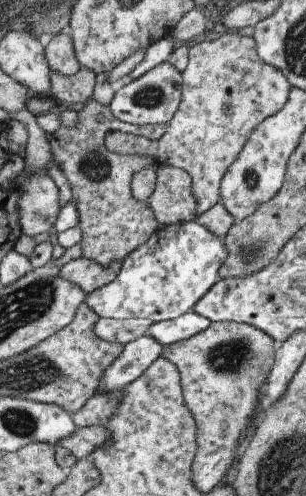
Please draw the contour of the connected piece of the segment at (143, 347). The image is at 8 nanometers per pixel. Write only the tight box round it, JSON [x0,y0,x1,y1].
[100,335,164,393]

